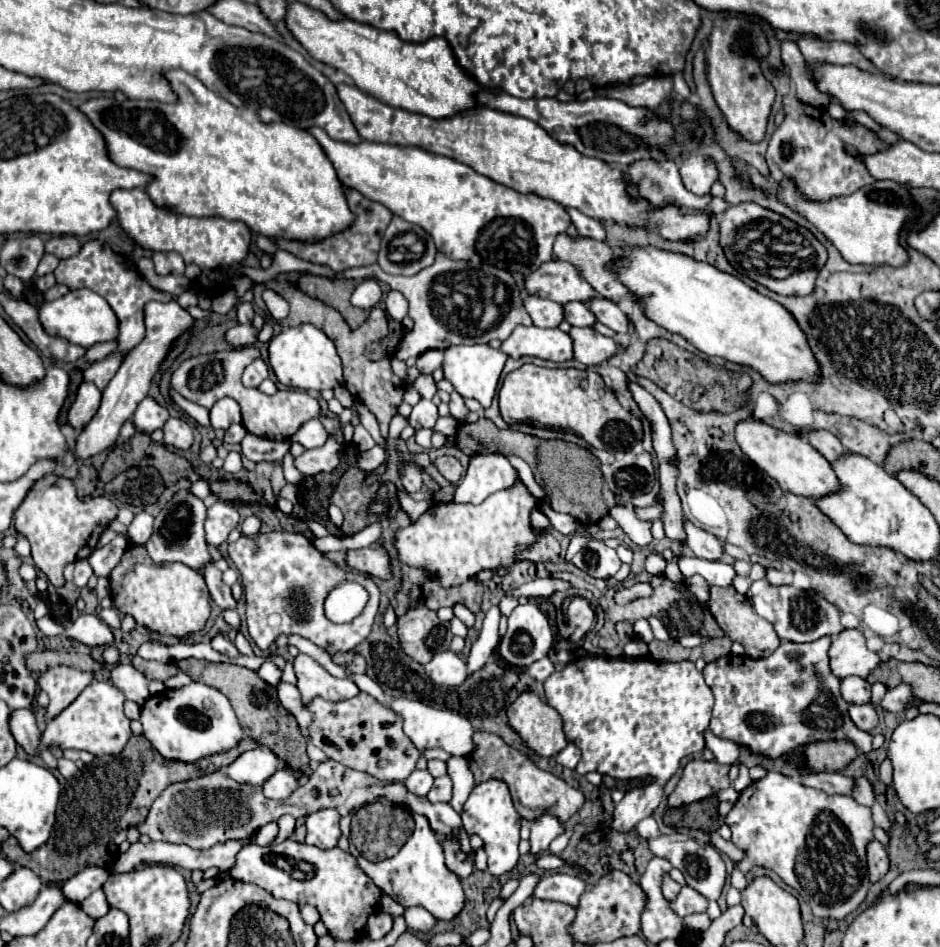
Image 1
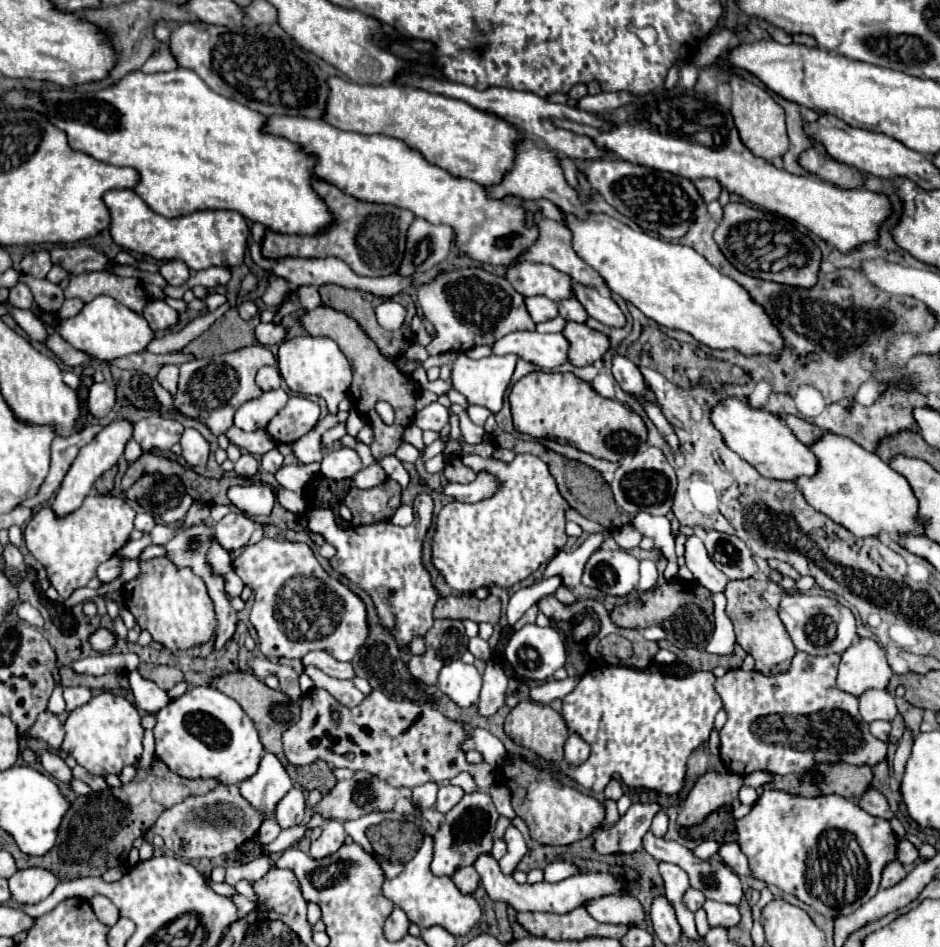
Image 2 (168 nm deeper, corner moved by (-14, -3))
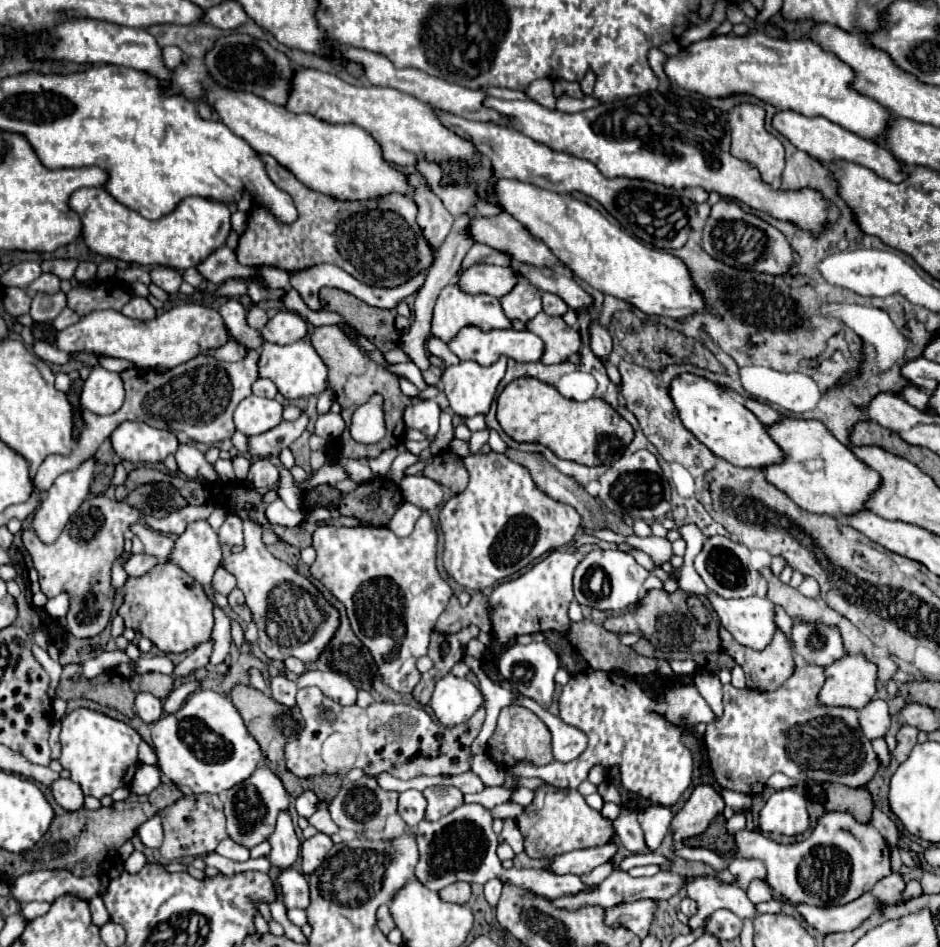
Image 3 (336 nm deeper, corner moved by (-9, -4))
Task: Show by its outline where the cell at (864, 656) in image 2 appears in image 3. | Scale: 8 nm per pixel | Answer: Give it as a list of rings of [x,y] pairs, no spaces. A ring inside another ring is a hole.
[[[845,654],[837,662],[825,668],[825,686],[819,694],[819,702],[825,706],[849,706],[849,708],[863,708],[877,692],[877,666],[875,662],[867,660],[865,654]]]

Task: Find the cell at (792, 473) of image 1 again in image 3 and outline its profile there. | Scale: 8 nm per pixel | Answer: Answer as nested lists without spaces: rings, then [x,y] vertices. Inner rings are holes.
[[[683,374],[673,380],[669,394],[685,428],[689,428],[695,438],[705,444],[715,456],[725,458],[739,468],[765,468],[781,464],[785,460],[783,450],[777,446],[777,442],[773,442],[767,426],[721,386],[695,374]]]

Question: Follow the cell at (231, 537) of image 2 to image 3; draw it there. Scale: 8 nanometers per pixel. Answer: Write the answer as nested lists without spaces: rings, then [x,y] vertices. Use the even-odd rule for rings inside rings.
[[[229,514],[217,534],[221,544],[227,544],[229,548],[243,546],[243,520],[237,514]]]

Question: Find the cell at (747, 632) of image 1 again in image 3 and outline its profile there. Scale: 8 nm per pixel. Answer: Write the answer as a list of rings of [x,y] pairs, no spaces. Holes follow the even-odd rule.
[[[719,628],[721,648],[745,670],[747,686],[755,690],[775,690],[793,674],[793,652],[787,636],[777,628],[773,642],[757,652],[741,646],[729,630]]]

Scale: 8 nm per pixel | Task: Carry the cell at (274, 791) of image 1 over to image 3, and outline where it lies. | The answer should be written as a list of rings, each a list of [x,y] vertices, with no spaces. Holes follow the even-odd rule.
[[[289,810],[279,812],[277,826],[275,826],[275,832],[269,836],[269,842],[271,842],[271,856],[269,856],[271,864],[275,864],[281,870],[293,866],[293,862],[299,858],[301,844],[295,836]]]

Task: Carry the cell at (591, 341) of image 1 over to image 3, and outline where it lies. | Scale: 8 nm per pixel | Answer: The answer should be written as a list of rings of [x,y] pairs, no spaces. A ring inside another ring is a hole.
[[[539,312],[531,322],[527,322],[527,330],[535,332],[545,342],[545,354],[541,358],[543,364],[567,362],[569,356],[577,354],[581,348],[579,330],[567,326],[559,316]]]

